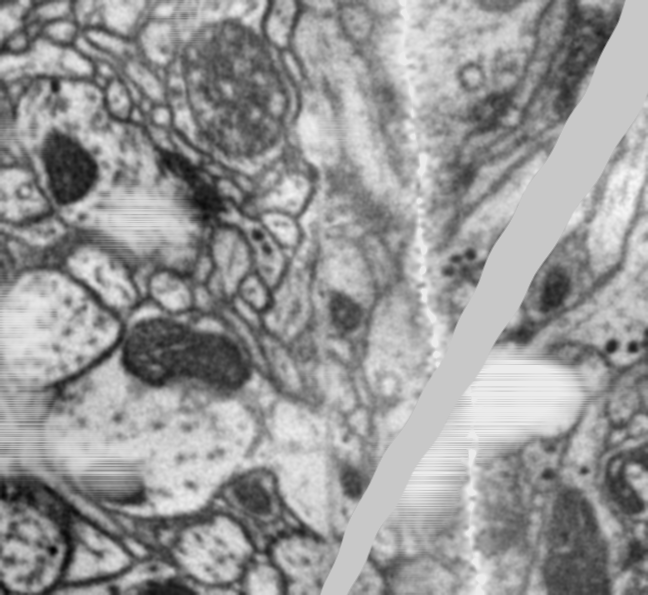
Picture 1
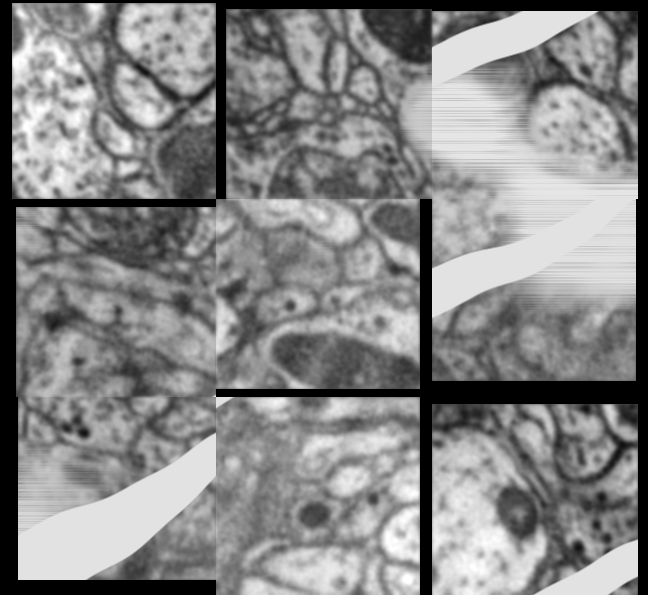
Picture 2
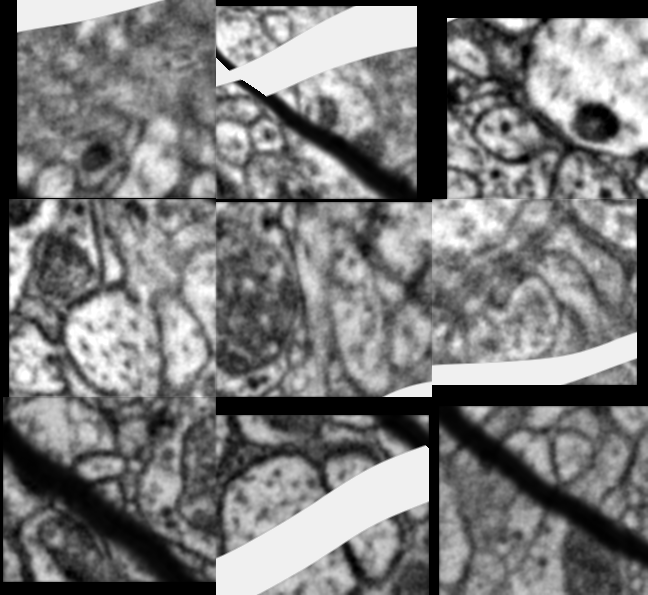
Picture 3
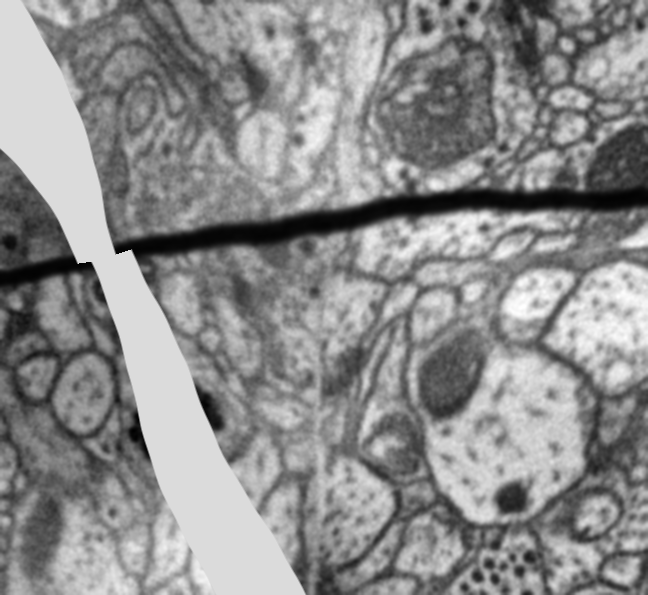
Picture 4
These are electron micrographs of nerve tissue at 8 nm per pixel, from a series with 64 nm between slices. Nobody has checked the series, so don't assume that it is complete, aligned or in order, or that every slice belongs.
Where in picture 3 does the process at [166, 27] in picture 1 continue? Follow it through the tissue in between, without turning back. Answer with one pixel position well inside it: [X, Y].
[134, 434]

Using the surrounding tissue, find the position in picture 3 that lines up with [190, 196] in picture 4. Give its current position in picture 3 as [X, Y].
[66, 34]

